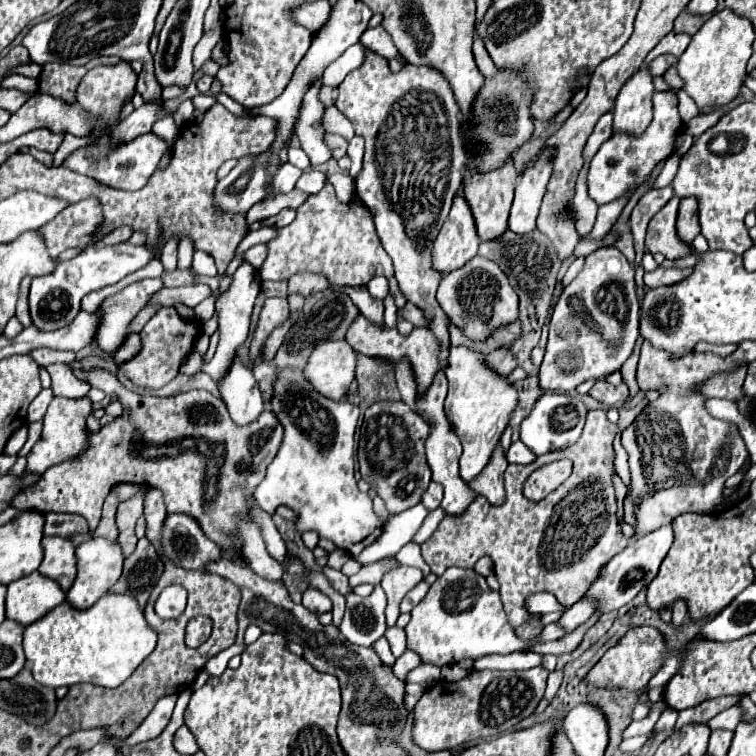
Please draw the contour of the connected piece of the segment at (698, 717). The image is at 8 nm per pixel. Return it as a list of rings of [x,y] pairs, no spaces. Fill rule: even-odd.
[[[729,695],[729,697],[717,697],[713,701],[701,703],[695,709],[687,709],[687,711],[680,711],[676,721],[674,730],[679,731],[681,725],[685,723],[707,723],[709,719],[713,719],[717,713],[729,709],[731,705],[735,705],[739,701],[739,695]]]

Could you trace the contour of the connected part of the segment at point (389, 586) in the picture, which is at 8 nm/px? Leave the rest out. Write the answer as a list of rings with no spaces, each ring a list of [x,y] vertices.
[[[395,567],[391,571],[387,571],[383,575],[383,581],[381,581],[381,587],[387,595],[387,627],[393,627],[397,617],[399,617],[399,603],[401,599],[407,595],[409,589],[413,589],[419,581],[423,579],[423,573],[421,569],[417,567]]]

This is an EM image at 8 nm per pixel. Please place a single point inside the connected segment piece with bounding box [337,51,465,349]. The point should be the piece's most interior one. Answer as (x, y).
(410, 121)

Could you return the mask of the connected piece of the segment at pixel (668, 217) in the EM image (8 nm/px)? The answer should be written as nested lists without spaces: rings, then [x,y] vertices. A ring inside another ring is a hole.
[[[679,197],[673,199],[649,221],[645,249],[649,253],[663,253],[665,259],[681,259],[691,253],[691,247],[677,237],[675,221],[677,221]]]

